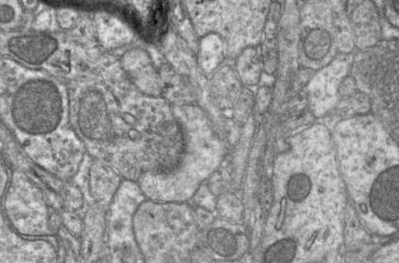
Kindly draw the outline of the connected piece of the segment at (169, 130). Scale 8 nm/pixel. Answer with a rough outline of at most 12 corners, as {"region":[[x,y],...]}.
{"region":[[120,58],[67,82],[86,152],[122,179],[168,172],[184,152],[162,96]]}

